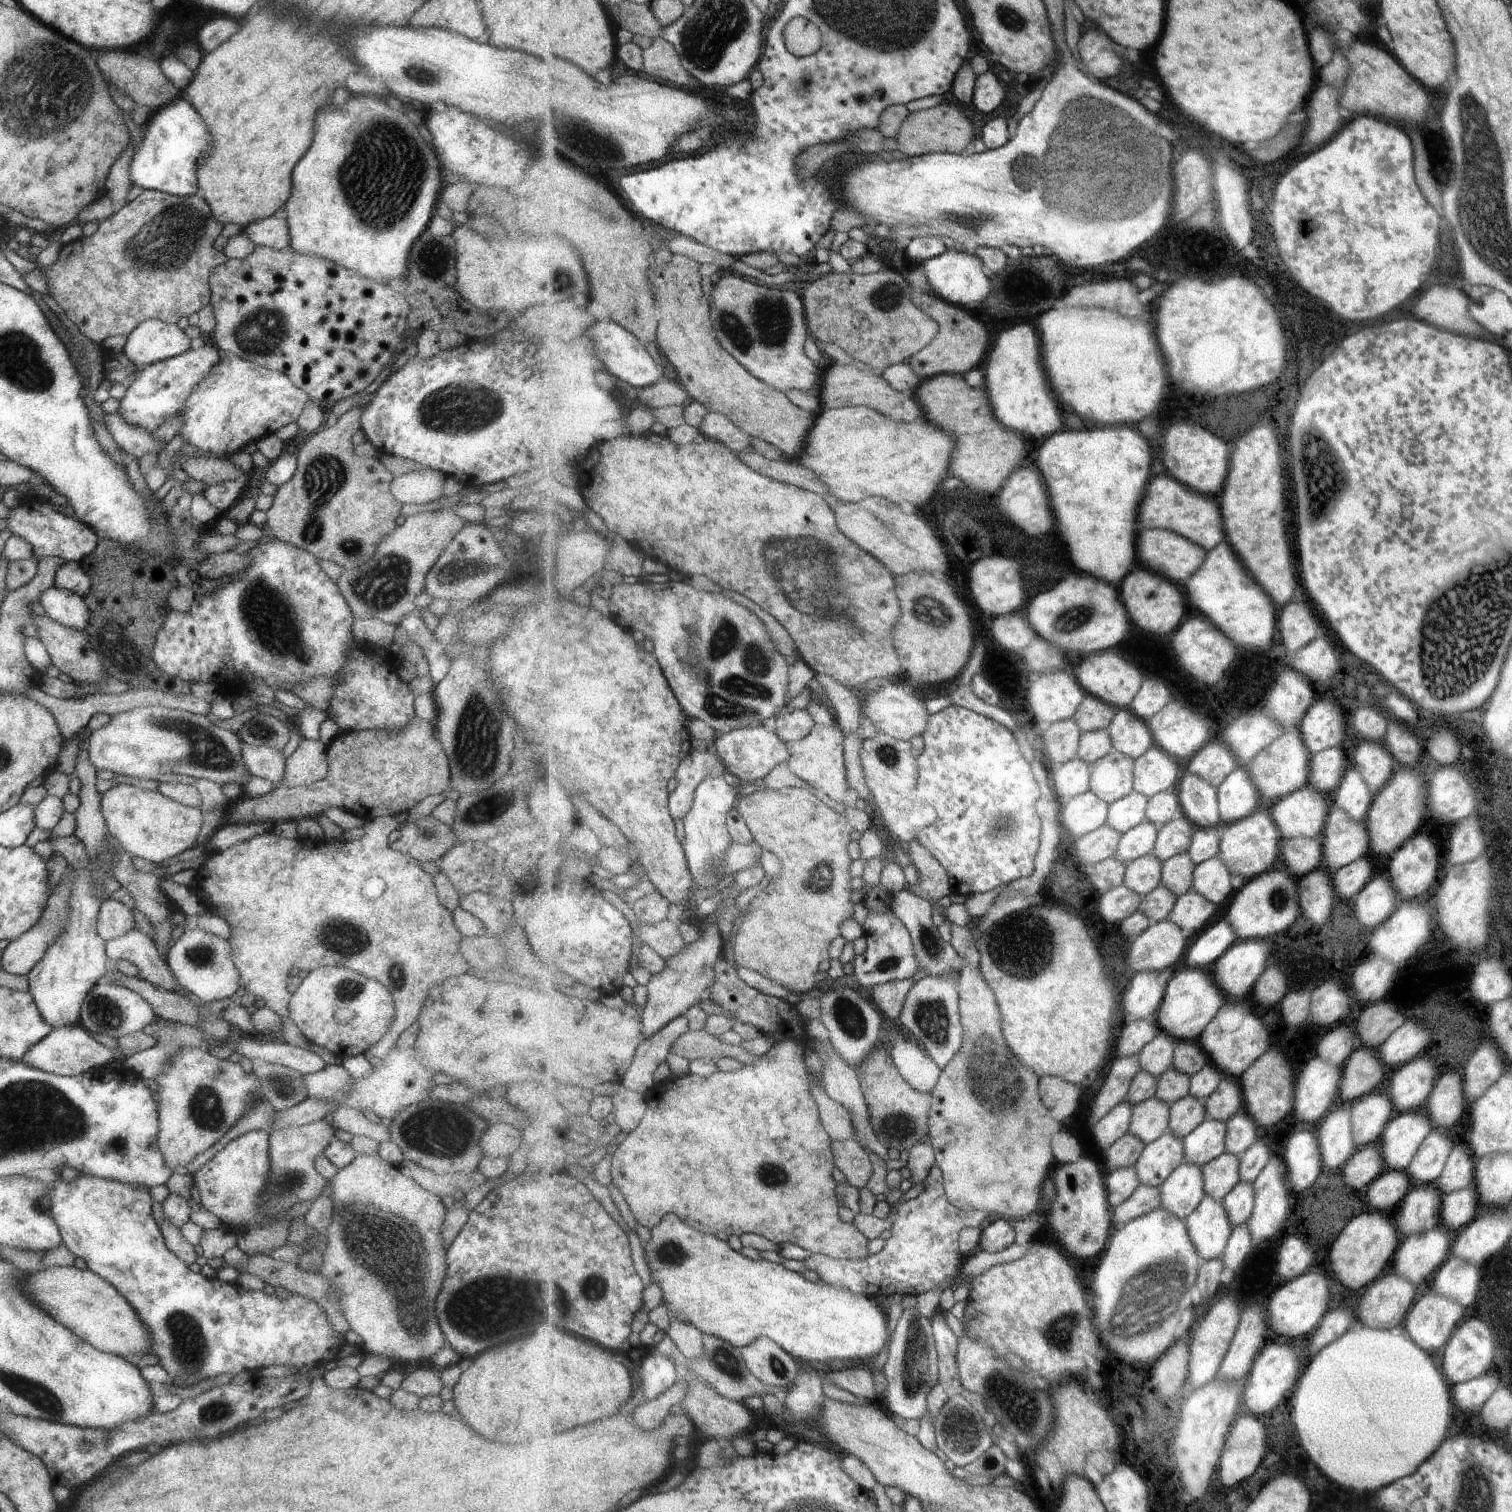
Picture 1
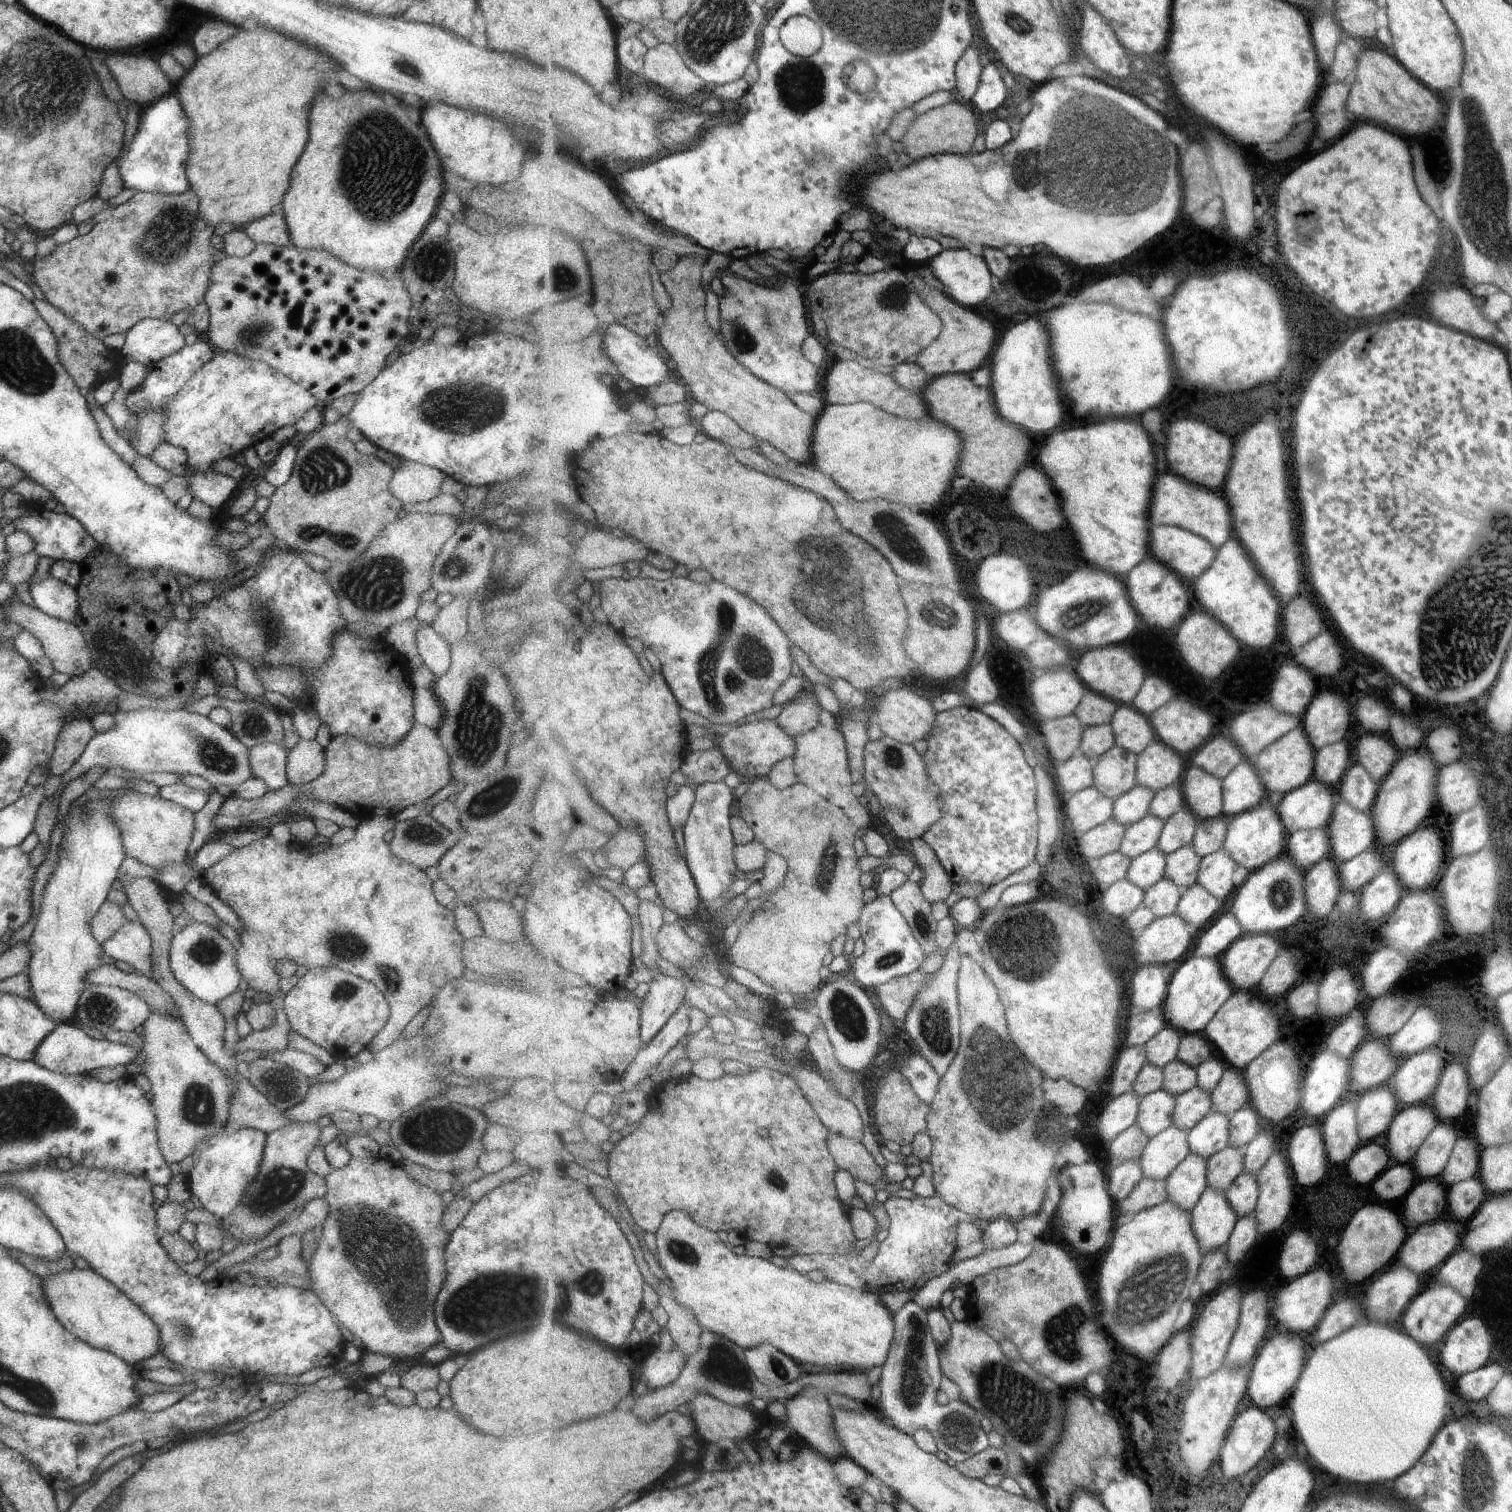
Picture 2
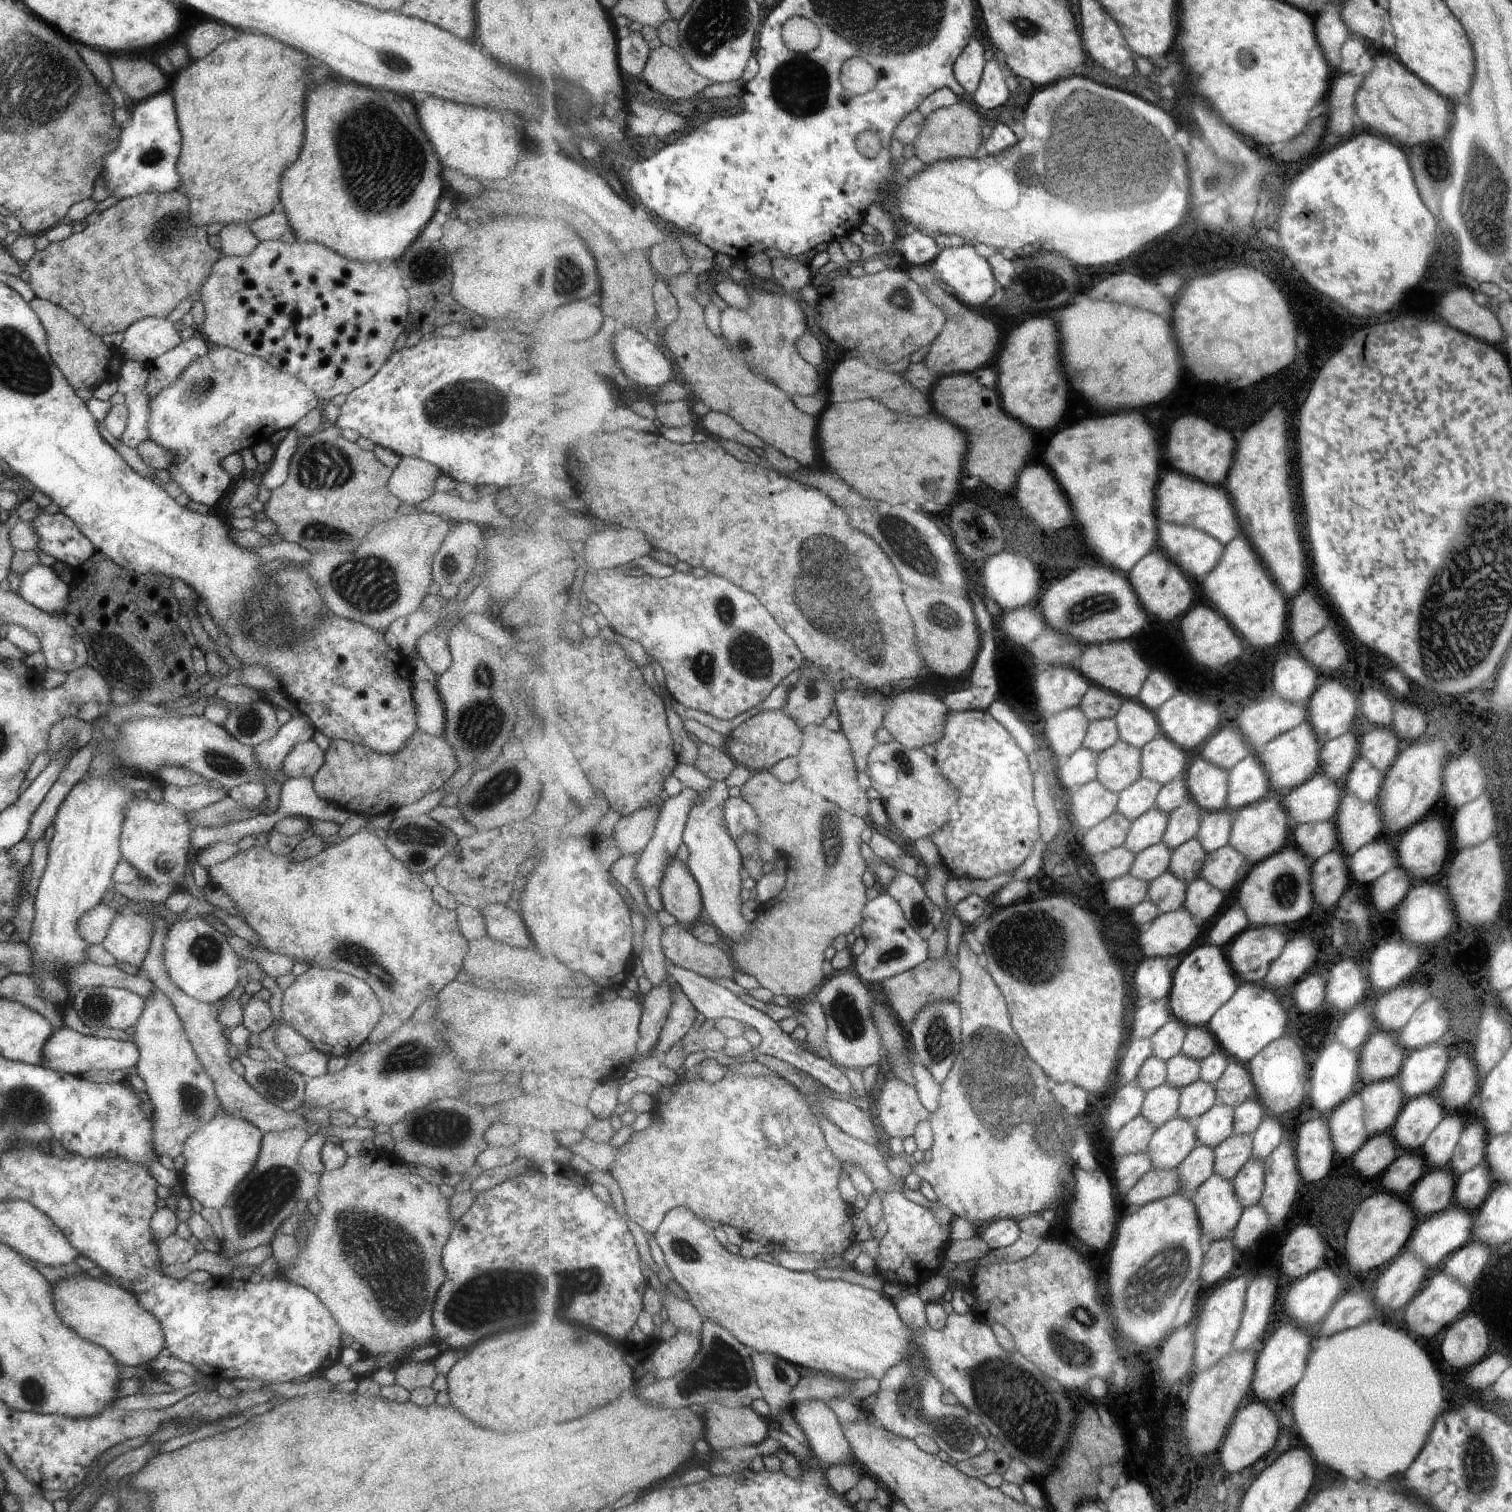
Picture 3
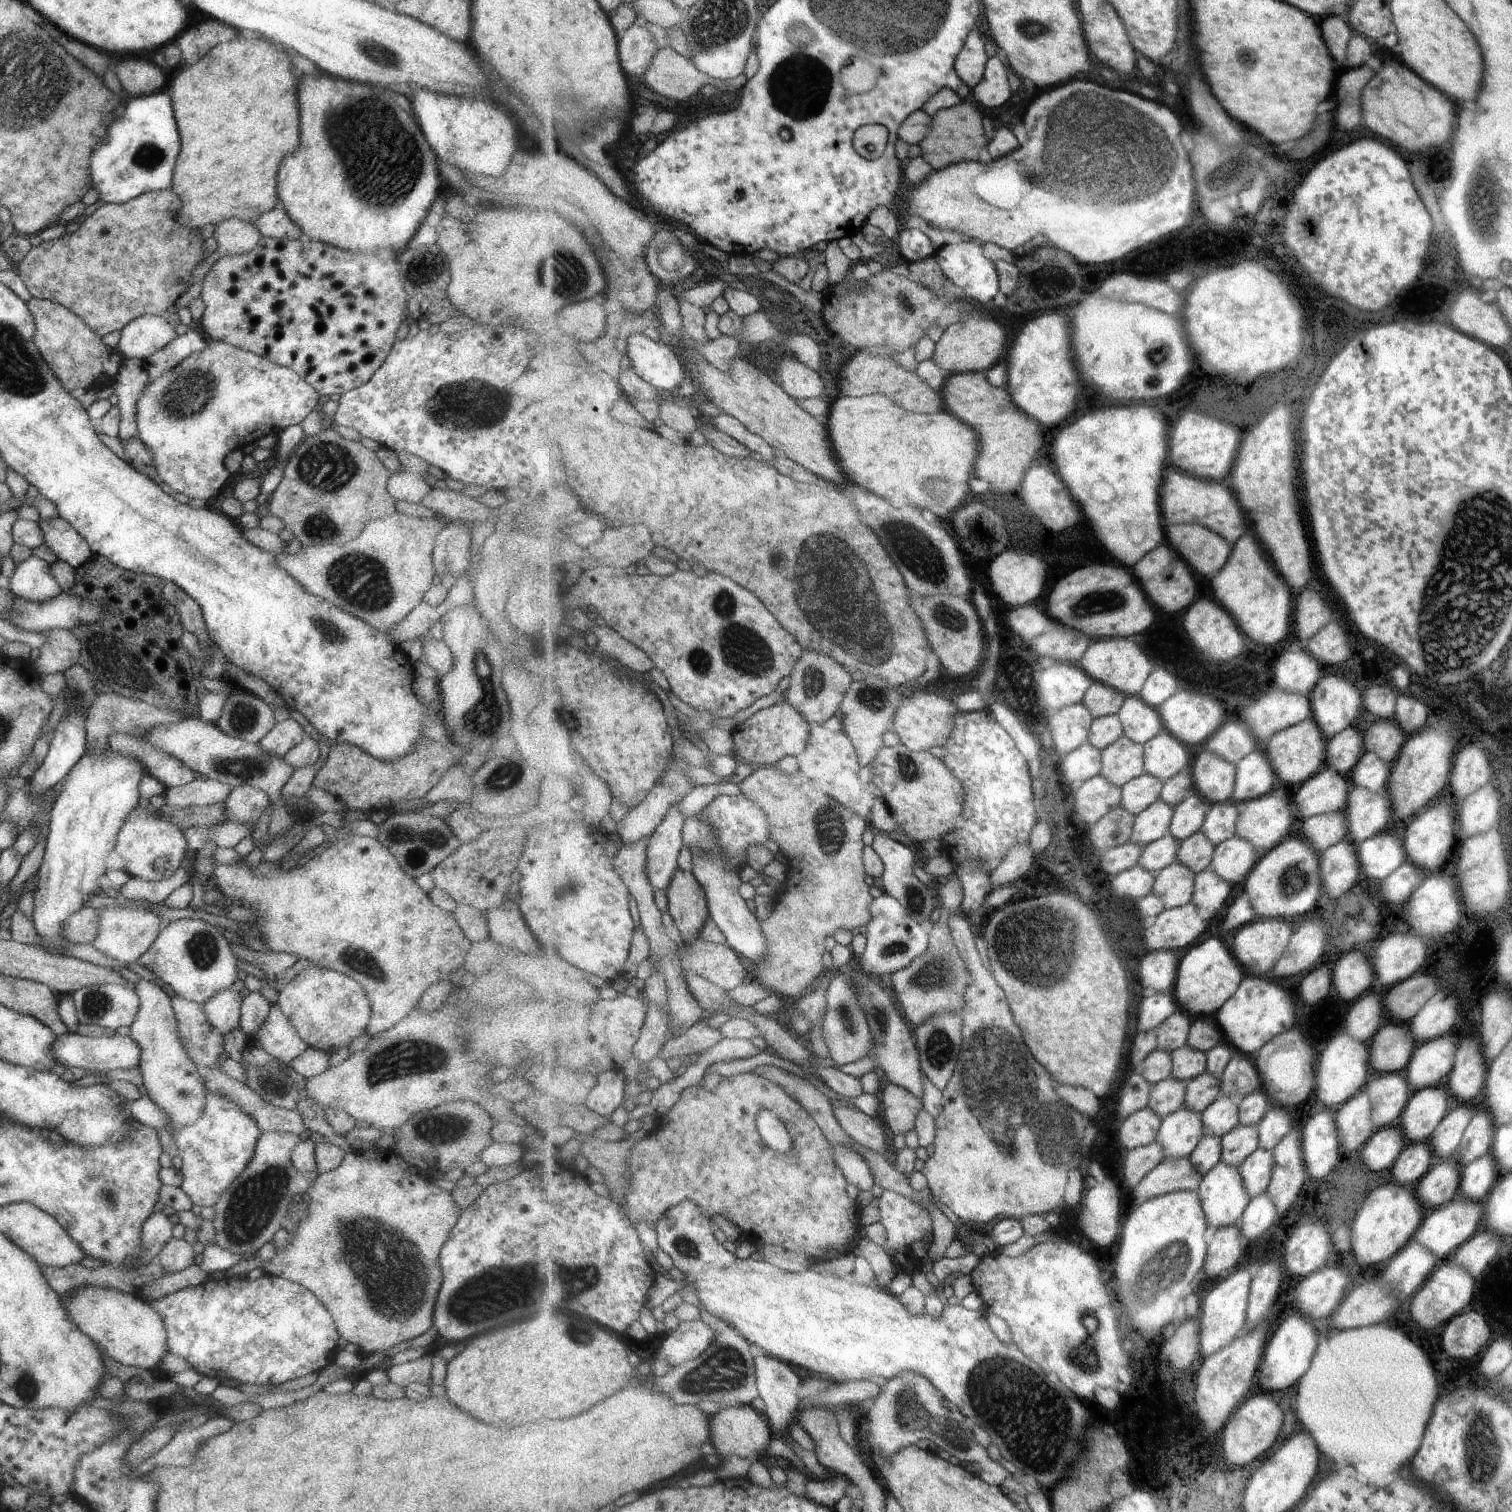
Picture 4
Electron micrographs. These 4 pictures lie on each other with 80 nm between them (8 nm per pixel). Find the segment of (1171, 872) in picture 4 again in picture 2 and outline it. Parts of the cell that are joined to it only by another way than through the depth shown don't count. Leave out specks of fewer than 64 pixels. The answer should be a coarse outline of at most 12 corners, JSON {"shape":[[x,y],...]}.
{"shape":[[1160,880],[1145,893],[1142,906],[1159,917],[1175,915],[1182,888]]}

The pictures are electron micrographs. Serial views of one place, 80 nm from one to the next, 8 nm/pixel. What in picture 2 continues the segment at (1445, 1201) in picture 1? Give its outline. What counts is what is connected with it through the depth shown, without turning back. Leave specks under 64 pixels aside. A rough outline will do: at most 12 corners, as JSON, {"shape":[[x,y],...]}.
{"shape":[[1476,1176],[1446,1189],[1447,1212],[1471,1218],[1483,1200]]}

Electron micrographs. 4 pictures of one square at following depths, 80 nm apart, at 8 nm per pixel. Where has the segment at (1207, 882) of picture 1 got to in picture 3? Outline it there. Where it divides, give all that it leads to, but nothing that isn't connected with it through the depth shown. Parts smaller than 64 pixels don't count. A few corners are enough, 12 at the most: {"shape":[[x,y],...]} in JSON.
{"shape":[[1229,844],[1207,855],[1201,878],[1227,894],[1249,858]]}

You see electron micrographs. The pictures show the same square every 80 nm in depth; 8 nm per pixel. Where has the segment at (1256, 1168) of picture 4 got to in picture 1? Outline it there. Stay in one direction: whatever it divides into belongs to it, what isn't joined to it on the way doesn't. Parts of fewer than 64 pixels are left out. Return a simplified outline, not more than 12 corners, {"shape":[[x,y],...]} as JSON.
{"shape":[[1240,1181],[1224,1198],[1232,1228],[1254,1211],[1251,1183]]}

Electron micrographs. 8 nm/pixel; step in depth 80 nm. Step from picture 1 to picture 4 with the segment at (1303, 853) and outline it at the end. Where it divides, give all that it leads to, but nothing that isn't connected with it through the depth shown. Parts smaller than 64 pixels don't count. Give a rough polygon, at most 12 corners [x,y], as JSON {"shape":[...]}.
{"shape":[[1342,812],[1301,821],[1301,836],[1323,854],[1346,836]]}

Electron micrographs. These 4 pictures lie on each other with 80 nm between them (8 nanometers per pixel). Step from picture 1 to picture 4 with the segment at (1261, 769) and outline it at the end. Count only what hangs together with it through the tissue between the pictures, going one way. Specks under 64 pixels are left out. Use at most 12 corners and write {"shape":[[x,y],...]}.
{"shape":[[1311,717],[1262,747],[1279,783],[1326,767],[1329,738]]}

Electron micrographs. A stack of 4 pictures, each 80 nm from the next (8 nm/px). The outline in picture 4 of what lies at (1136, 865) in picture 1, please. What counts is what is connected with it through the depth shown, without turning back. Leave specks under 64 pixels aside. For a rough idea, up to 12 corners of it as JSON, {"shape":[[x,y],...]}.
{"shape":[[1171,834],[1144,848],[1139,866],[1154,874],[1176,863]]}

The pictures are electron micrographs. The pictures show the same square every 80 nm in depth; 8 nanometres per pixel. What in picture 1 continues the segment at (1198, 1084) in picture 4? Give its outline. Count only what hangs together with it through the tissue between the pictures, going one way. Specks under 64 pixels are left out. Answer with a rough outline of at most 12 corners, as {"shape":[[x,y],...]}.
{"shape":[[1205,1101],[1172,1104],[1168,1133],[1183,1139],[1209,1120]]}

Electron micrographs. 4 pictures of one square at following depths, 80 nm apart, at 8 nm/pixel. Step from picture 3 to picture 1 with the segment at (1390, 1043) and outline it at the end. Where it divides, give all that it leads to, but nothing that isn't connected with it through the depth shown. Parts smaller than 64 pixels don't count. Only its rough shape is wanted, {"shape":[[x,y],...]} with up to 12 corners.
{"shape":[[1355,1049],[1343,1064],[1339,1100],[1369,1094],[1383,1078],[1374,1050]]}

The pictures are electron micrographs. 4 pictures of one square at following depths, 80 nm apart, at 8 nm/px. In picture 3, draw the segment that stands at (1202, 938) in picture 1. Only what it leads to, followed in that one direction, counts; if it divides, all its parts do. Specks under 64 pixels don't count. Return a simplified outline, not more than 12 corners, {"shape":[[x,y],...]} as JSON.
{"shape":[[1233,903],[1209,932],[1207,942],[1227,949],[1250,928],[1245,911]]}

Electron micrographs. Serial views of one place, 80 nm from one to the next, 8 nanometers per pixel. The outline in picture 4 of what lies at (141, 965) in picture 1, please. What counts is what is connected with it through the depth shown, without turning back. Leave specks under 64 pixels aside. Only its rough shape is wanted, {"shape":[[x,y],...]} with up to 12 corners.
{"shape":[[127,900],[98,910],[90,943],[129,967],[159,932],[159,918]]}

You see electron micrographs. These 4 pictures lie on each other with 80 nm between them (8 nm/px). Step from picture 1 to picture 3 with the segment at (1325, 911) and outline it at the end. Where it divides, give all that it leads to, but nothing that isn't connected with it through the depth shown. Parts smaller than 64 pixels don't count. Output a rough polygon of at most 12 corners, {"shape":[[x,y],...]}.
{"shape":[[1339,847],[1313,862],[1313,892],[1333,908],[1351,882]]}

